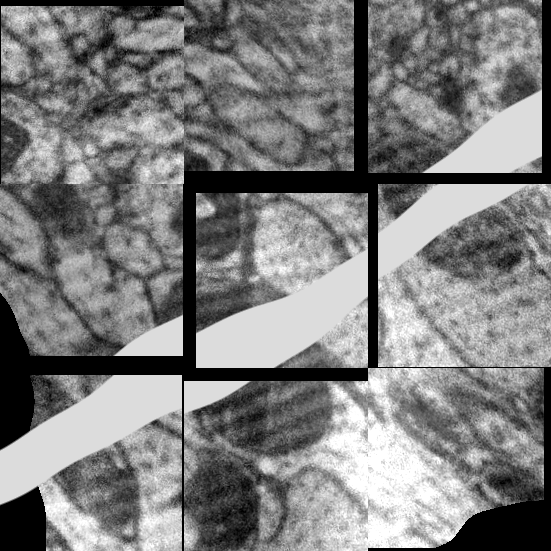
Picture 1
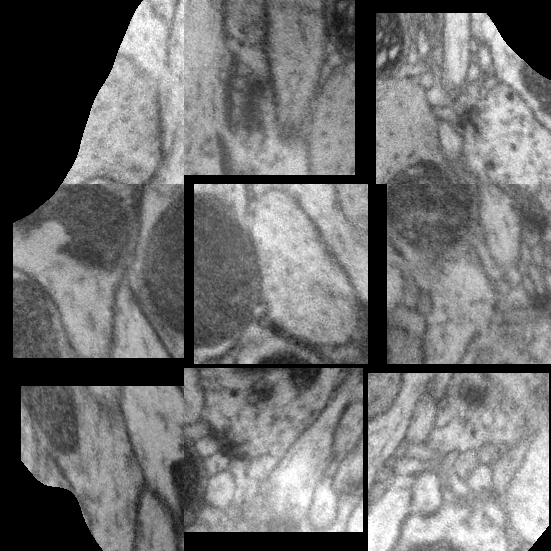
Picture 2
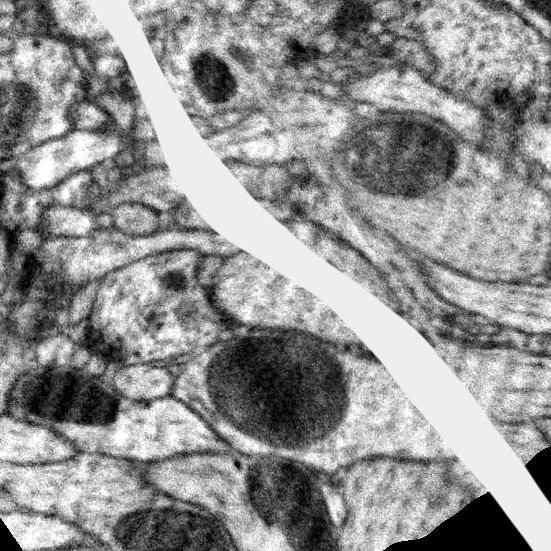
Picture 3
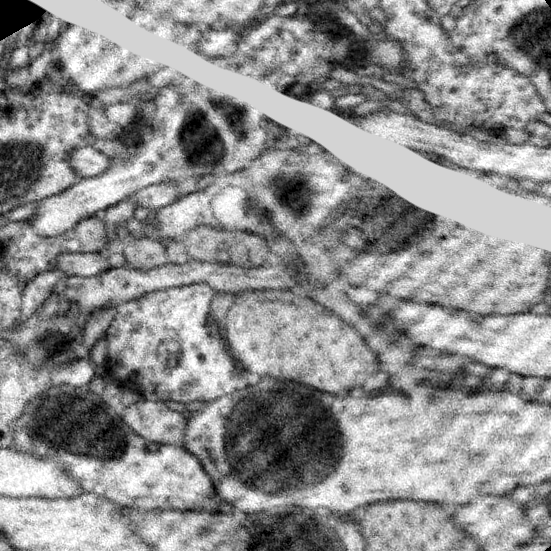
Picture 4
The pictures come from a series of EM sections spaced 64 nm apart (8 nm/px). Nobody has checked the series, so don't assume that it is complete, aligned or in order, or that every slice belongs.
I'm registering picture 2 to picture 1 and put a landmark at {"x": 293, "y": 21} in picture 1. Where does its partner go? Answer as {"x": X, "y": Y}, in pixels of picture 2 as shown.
{"x": 477, "y": 415}

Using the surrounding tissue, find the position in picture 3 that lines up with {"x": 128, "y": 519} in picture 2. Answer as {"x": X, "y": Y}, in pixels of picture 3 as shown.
{"x": 58, "y": 473}

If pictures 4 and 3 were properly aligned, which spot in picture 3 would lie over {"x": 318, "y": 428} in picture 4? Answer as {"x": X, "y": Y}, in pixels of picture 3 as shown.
{"x": 319, "y": 381}

